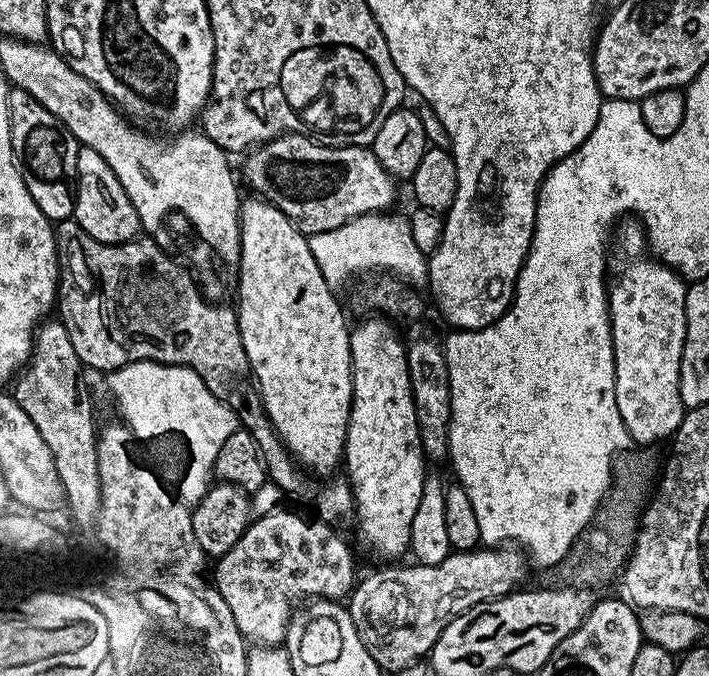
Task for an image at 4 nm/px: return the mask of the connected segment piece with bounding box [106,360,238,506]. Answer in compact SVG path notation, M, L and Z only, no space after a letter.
M139 360L107 373L106 380L113 398L116 399L116 408L120 411L119 419L128 425L137 441L149 440L156 447L156 456L160 459L159 475L171 485L179 499L189 506L195 506L208 493L213 483L216 459L218 450L222 450L222 442L226 442L230 434L238 431L238 417L234 409L222 403L193 368L185 368L182 364Z

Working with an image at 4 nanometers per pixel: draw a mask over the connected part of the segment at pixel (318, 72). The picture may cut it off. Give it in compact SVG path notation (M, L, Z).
M326 42L310 46L314 50L292 52L292 58L284 68L282 92L288 94L288 104L296 104L298 110L334 106L334 132L326 134L330 134L332 144L337 148L344 148L354 144L356 124L362 124L364 130L374 126L390 86L386 86L378 64L370 56L370 50L336 48L334 44L326 46Z

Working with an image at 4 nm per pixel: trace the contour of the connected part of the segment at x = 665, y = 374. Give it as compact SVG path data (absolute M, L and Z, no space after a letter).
M656 258L636 260L617 278L617 288L608 293L608 319L612 322L612 345L616 367L616 401L618 414L626 426L631 443L656 446L659 440L675 437L686 411L680 393L680 367L686 342L686 280L677 269Z

